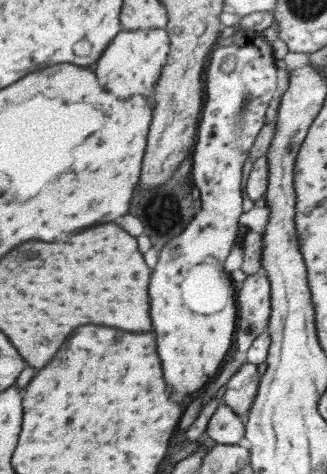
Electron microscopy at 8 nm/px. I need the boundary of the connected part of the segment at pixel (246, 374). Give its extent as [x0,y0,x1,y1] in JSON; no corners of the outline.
[223,363,260,416]

